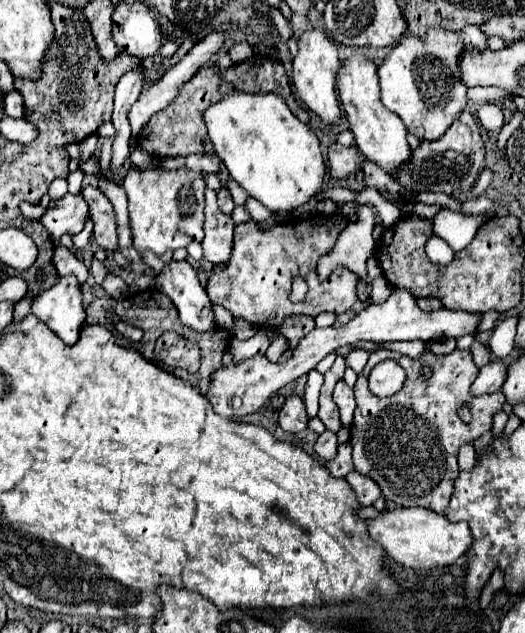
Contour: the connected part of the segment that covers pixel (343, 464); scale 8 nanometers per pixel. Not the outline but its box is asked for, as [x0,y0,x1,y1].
[325,444,353,478]

